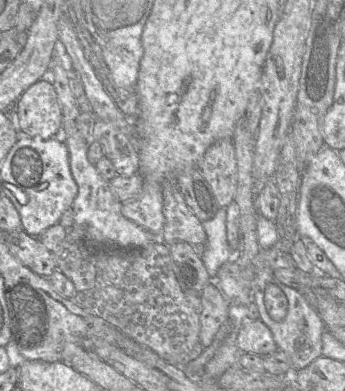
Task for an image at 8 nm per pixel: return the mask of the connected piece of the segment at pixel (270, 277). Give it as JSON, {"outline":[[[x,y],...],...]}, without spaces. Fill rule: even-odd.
{"outline":[[[270,267],[258,272],[251,282],[251,290],[260,320],[271,330],[278,350],[291,358],[293,373],[322,356],[322,334],[327,328],[317,311],[297,290],[278,281]]]}

